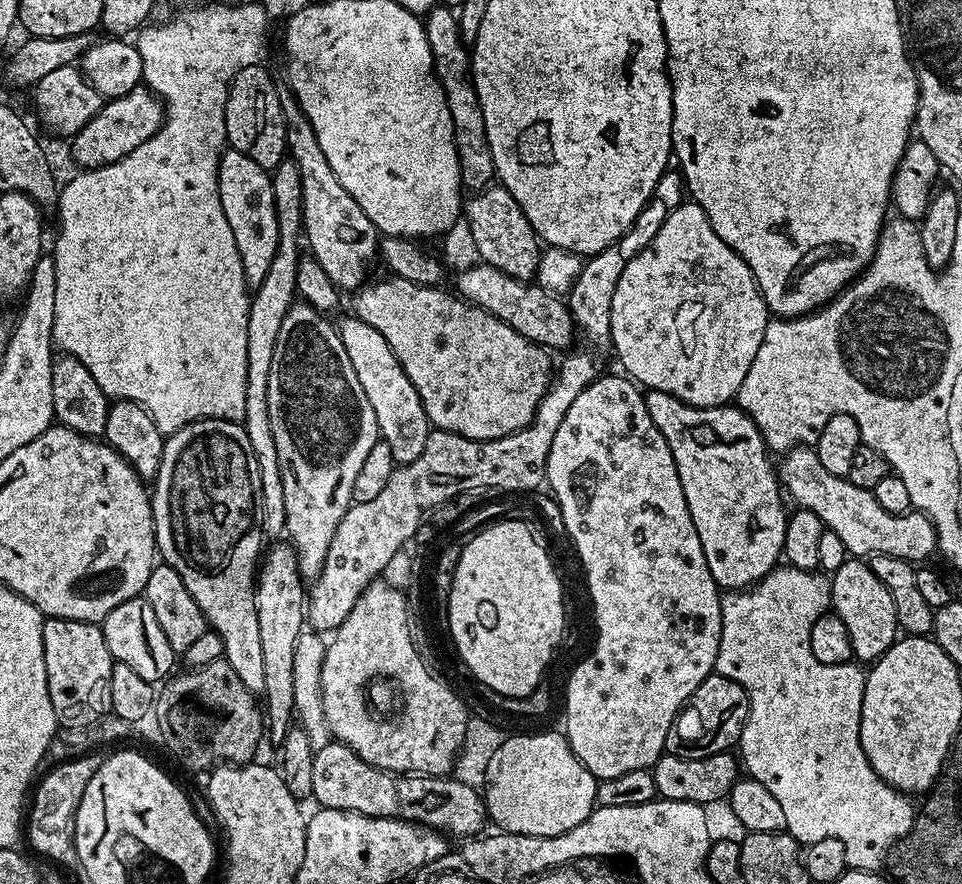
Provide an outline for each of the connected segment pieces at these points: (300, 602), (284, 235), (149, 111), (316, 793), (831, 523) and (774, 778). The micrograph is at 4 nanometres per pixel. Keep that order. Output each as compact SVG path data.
M276 542L272 549L265 551L256 578L256 613L258 614L259 637L262 638L263 673L265 690L262 704L266 709L266 732L272 735L273 745L280 745L286 738L290 721L294 713L294 642L298 642L298 634L306 628L306 581L300 574L296 551L291 543Z
M286 158L281 162L278 167L271 169L270 175L272 177L272 189L274 190L274 206L276 207L276 214L278 216L278 250L274 250L274 262L270 262L270 270L266 270L266 278L262 278L262 286L258 286L256 289L254 289L254 295L251 297L249 306L248 306L248 321L246 322L246 386L244 387L244 418L243 418L243 426L246 430L246 438L250 438L250 447L254 450L254 458L258 462L258 478L260 479L260 531L263 533L265 537L268 536L276 536L272 538L280 538L285 535L284 527L286 526L286 498L282 495L282 474L278 470L278 450L274 450L274 434L270 431L270 412L268 410L268 407L266 406L266 390L268 389L268 375L270 374L270 362L274 358L274 342L278 342L278 330L282 326L282 318L286 318L286 314L288 313L289 309L292 308L292 305L294 301L297 299L298 293L296 290L296 271L298 270L298 262L300 261L301 255L302 255L302 233L304 231L304 207L302 206L302 174L298 174L298 166L295 164L295 162L292 161L290 158Z
M137 86L130 90L130 94L107 101L98 110L98 114L94 114L94 118L90 118L90 122L86 122L86 126L82 126L82 130L71 137L73 158L84 170L101 168L110 162L118 162L118 158L126 158L130 150L138 150L142 142L152 138L163 126L164 109L160 97L147 86Z
M330 742L322 750L314 752L313 785L311 799L321 808L350 810L367 816L390 818L391 820L411 820L414 824L423 824L435 832L443 832L449 838L472 838L485 831L484 824L489 823L488 807L484 804L481 789L468 786L452 774L447 776L425 776L423 774L401 774L387 772L385 768L374 766L345 744Z
M792 446L787 452L788 456L778 460L780 483L787 495L792 495L799 507L818 514L825 529L838 534L838 538L842 538L842 546L846 546L853 557L897 556L909 562L924 562L931 552L937 551L936 531L928 516L915 510L903 512L900 516L890 514L890 510L882 510L871 490L854 486L847 476L830 474L830 470L818 462L815 447Z
M777 566L773 568L770 574L766 574L757 584L751 588L743 590L728 590L721 595L720 609L722 610L722 638L718 642L718 658L714 669L715 675L725 676L734 682L738 682L746 690L748 695L748 721L740 731L738 741L739 759L742 761L744 768L749 777L757 780L770 790L771 794L778 800L782 806L783 814L786 818L786 831L788 835L796 839L796 843L801 846L807 846L822 838L838 838L842 846L846 846L846 852L850 856L858 856L860 852L872 852L876 844L891 843L892 837L900 836L908 828L911 820L916 819L918 812L907 795L899 792L898 789L892 788L878 773L870 766L866 754L862 750L860 741L860 719L862 718L862 694L864 693L865 669L859 663L849 662L847 664L823 664L814 658L810 650L810 630L812 624L819 616L825 615L829 611L832 602L832 589L830 580L827 575L813 570L807 572L801 568L791 566Z

